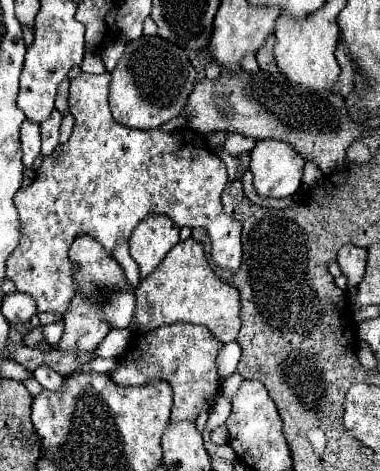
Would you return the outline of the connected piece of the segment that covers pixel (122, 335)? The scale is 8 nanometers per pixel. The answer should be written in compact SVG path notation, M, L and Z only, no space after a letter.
M111 329L111 333L97 345L97 357L121 357L127 351L131 331L129 329Z

